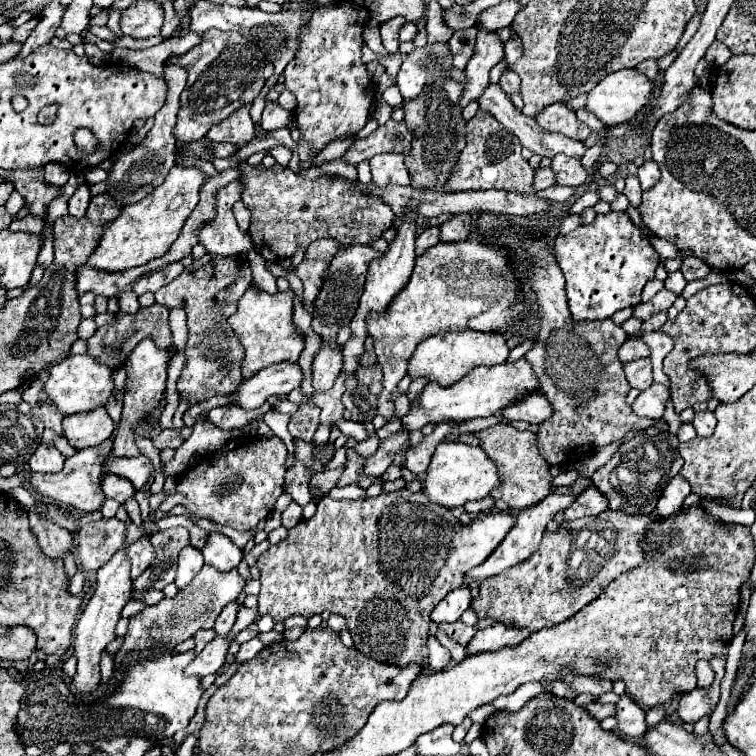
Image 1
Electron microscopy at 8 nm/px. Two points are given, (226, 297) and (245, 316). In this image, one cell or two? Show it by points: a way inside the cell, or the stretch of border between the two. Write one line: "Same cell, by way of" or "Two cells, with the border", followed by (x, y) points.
Two cells, with the border (244, 379), (241, 374), (244, 351), (241, 344), (238, 343), (238, 338), (234, 335), (228, 319), (229, 316), (236, 312), (241, 296), (250, 289)

